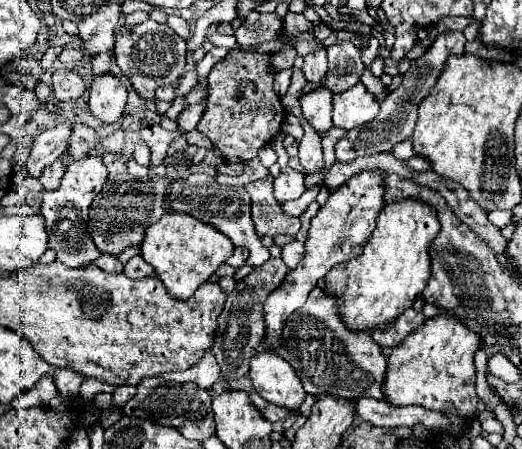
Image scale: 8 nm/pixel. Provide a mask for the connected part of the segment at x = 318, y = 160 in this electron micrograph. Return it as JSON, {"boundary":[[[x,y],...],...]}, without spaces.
{"boundary":[[[301,116],[301,126],[305,130],[301,142],[299,142],[299,160],[303,164],[303,172],[319,172],[323,168],[323,146],[319,134],[309,126],[309,122]]]}

